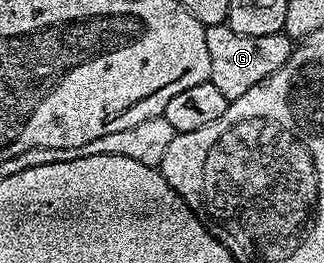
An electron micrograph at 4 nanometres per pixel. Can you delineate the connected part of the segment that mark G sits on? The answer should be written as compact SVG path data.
M224 23L206 26L205 47L209 47L210 81L230 103L241 99L241 95L245 95L249 87L257 87L261 79L269 79L273 71L281 71L281 67L285 67L289 59L293 41L284 32L273 35L237 35L237 31Z

